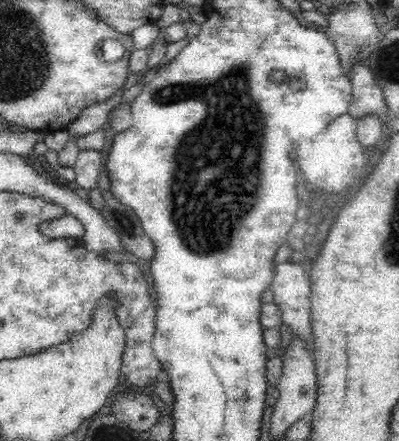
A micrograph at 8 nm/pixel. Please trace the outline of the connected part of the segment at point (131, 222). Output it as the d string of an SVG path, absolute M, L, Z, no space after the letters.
M109 190L101 191L101 194L105 204L102 209L99 209L99 213L107 221L109 227L119 235L121 245L137 258L153 260L153 241L144 233L141 221L134 210L117 200Z

